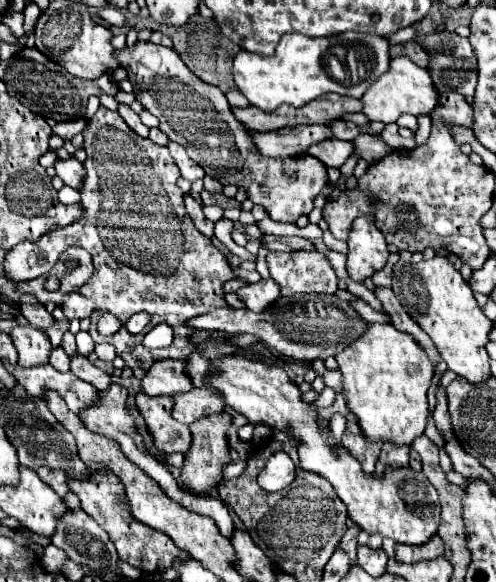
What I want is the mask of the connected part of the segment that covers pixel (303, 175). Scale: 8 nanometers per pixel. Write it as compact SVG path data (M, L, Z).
M138 42L136 48L116 50L116 60L128 68L128 76L136 82L136 98L160 120L160 130L180 146L186 148L188 156L204 168L204 172L224 186L244 186L248 200L266 208L276 222L296 222L300 216L308 216L314 208L314 198L328 184L326 166L314 156L298 158L268 158L262 156L250 136L230 112L230 124L224 128L214 126L192 126L202 118L202 106L208 100L208 84L196 78L188 66L180 60L174 48L156 46L152 42Z

